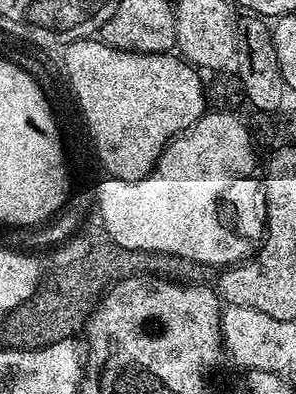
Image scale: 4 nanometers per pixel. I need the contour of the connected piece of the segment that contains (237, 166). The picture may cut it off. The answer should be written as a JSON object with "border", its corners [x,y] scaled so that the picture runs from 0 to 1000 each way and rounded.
{"border":[[[780,284],[689,287],[642,330],[564,363],[520,431],[486,452],[422,462],[405,452],[351,449],[351,462],[318,475],[331,561],[351,591],[412,629],[595,645],[736,680],[824,662],[821,614],[794,614],[794,604],[780,604],[780,594],[767,594],[740,563],[726,563],[726,503],[740,503],[740,482],[753,482],[753,472],[767,472],[767,462],[780,462],[807,431],[834,431],[834,363],[855,355],[794,297]]]}

